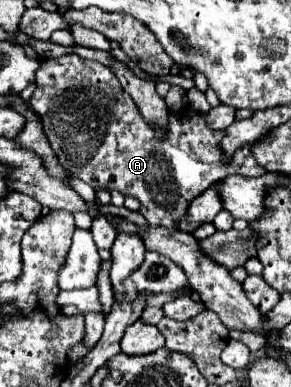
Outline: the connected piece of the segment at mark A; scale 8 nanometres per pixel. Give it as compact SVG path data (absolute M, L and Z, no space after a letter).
M75 54L41 62L41 68L37 70L37 90L31 96L31 106L43 120L43 132L49 140L49 146L57 154L59 164L69 174L91 184L97 190L119 190L123 196L137 198L141 204L139 212L151 226L175 228L179 218L185 216L189 202L225 176L241 174L257 178L267 172L257 164L251 152L253 144L241 146L231 158L227 158L219 146L225 130L211 130L206 123L206 115L191 108L169 111L169 124L165 128L145 122L133 98L123 92L119 80L105 64L83 60Z

